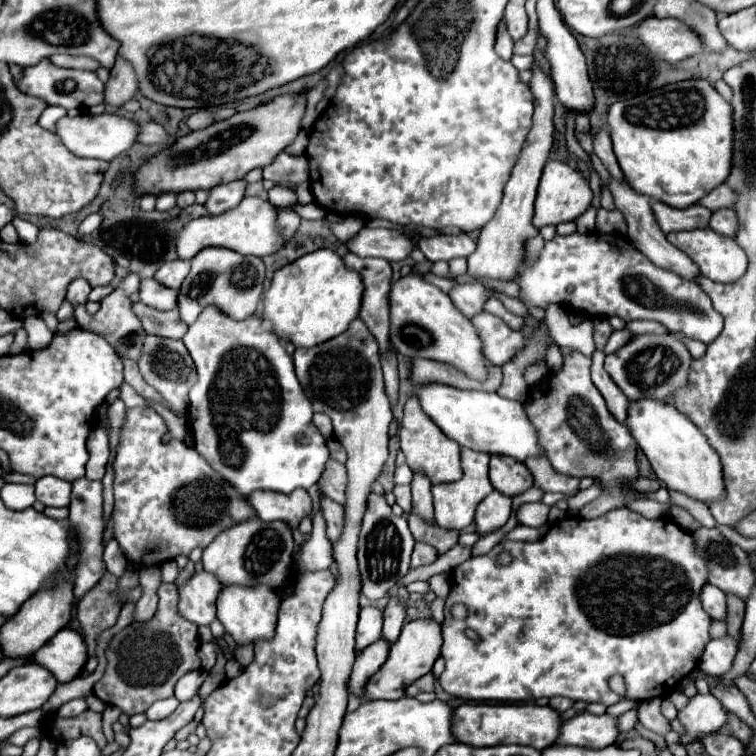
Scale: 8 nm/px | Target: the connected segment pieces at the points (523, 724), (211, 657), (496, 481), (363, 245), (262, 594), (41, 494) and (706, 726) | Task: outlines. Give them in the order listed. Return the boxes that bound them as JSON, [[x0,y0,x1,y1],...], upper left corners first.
[[451,703,559,751],[199,643,215,671],[489,455,533,497],[347,227,415,261],[217,587,279,645],[35,477,71,507],[677,695,727,741]]

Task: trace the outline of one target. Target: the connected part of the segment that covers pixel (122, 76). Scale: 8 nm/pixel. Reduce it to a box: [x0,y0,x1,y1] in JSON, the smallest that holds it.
[105,55,137,107]

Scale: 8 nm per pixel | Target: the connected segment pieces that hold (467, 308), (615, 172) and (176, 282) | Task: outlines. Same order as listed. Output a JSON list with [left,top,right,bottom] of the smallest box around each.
[[449,283,497,317],[593,131,625,181],[155,261,189,289]]

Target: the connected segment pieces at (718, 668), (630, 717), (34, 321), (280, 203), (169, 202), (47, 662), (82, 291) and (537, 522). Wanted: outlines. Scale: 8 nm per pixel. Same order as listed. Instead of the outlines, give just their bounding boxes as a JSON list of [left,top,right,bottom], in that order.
[[699,637,737,677],[618,709,638,732],[23,317,53,349],[269,187,297,207],[156,193,176,211],[33,629,87,683],[67,279,91,305],[517,503,549,527]]

